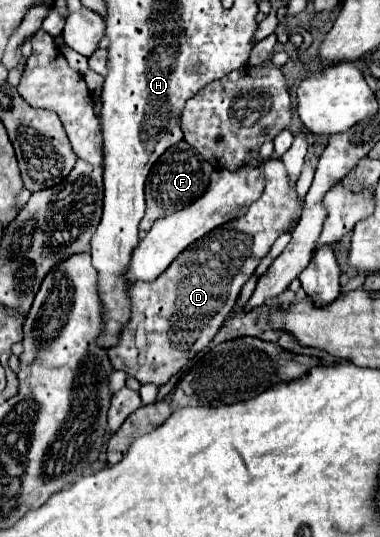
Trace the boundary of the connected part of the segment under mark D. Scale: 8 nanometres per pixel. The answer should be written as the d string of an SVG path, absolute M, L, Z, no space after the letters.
M269 158L261 164L261 168L267 180L265 192L257 202L251 204L245 216L231 220L193 242L169 264L169 268L161 276L155 278L155 282L141 280L139 284L133 284L129 288L131 320L121 334L121 344L109 348L109 360L115 370L123 370L129 378L137 378L139 384L163 386L169 382L173 374L177 374L197 352L201 352L215 338L223 322L233 312L233 306L241 294L243 284L255 274L259 260L267 256L269 248L283 232L291 230L291 222L297 220L303 212L303 202L297 200L297 192L287 180L283 162L279 158Z

